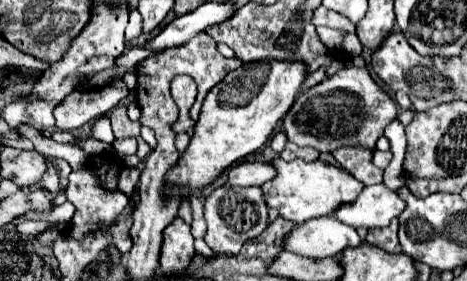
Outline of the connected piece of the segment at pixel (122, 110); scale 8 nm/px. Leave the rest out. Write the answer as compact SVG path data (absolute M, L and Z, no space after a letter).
M118 106L114 112L110 112L112 120L112 130L116 138L128 138L128 136L138 136L140 134L140 122L132 122L126 114L128 106Z

